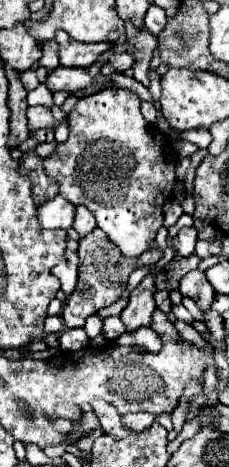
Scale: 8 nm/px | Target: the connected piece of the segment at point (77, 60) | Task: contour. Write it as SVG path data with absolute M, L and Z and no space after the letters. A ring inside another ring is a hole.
M61 30L57 32L57 40L59 40L61 66L67 66L67 68L89 68L101 52L107 52L111 48L111 46L107 46L107 42L85 44L85 42L69 40L69 36Z

